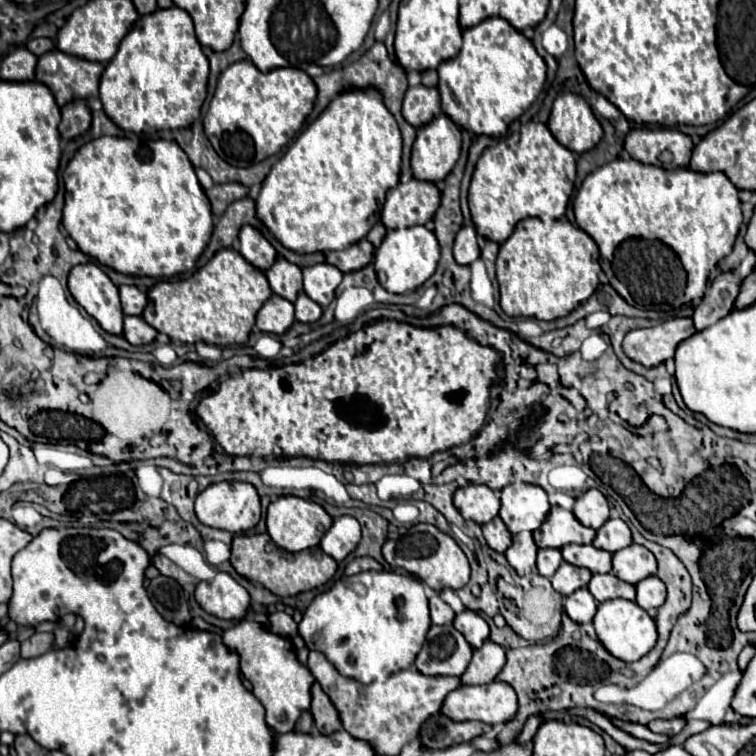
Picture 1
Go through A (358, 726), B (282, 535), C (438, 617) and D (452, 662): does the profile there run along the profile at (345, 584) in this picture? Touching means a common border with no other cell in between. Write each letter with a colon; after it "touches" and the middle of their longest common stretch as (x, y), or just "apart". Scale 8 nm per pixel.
A: touches (338, 670)
B: apart
C: touches (429, 607)
D: touches (422, 645)

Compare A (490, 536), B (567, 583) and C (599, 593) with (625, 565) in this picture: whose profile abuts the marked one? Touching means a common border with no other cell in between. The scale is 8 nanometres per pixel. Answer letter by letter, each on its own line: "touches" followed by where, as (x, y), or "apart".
A: apart
B: apart
C: touches (622, 579)

